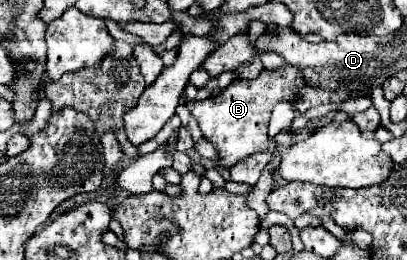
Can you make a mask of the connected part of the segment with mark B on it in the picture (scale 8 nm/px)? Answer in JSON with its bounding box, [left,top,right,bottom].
[185,65,363,169]

